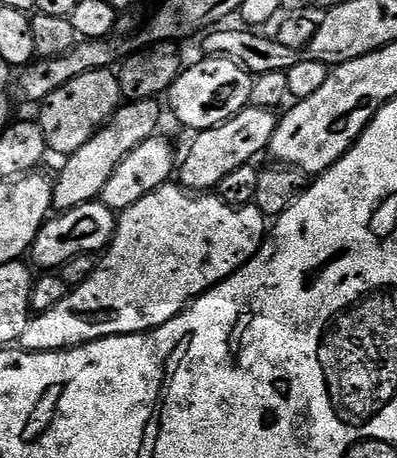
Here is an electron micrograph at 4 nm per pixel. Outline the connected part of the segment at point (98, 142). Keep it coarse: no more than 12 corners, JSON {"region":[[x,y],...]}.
{"region":[[156,99],[116,108],[63,160],[52,211],[95,203],[124,158],[157,134]]}

